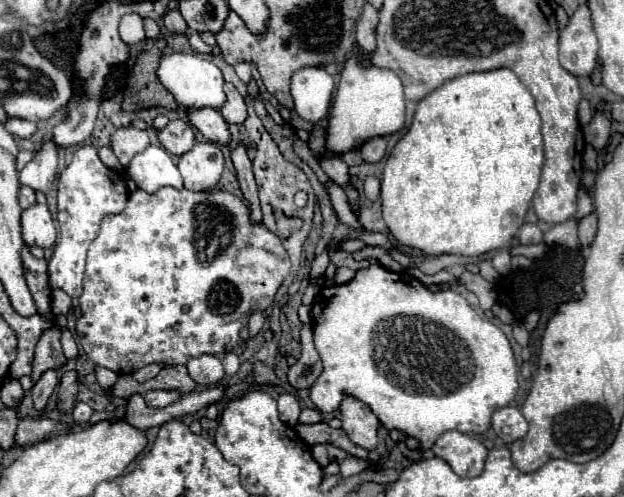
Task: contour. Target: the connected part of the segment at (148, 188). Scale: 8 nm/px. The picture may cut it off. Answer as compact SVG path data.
M159 146L159 164L145 164L145 166L129 166L127 168L131 178L135 180L135 186L143 192L157 192L163 186L173 186L177 190L183 190L183 178L173 164L169 152Z

